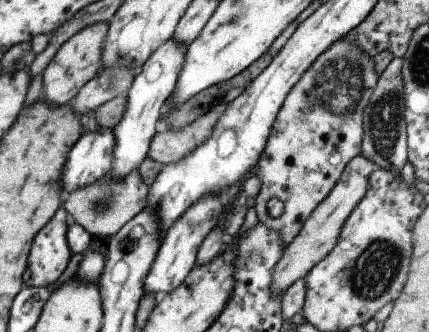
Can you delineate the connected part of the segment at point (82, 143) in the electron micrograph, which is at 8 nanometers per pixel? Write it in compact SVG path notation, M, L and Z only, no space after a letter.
M99 123L99 127L101 130L83 131L70 149L60 175L60 186L64 194L70 194L70 191L94 182L96 179L103 177L106 171L110 169L114 148L113 128L103 128L101 123Z

